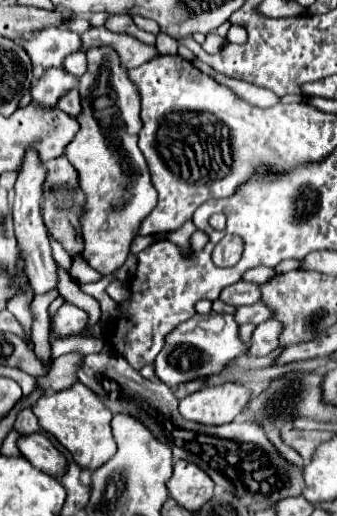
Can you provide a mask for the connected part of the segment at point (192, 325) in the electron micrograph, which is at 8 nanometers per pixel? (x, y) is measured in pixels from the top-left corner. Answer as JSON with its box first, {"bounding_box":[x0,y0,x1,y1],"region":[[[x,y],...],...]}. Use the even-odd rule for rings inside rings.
{"bounding_box":[155,315,247,387],"region":[[[195,315],[189,321],[175,327],[165,337],[165,345],[155,359],[155,375],[169,387],[177,387],[179,383],[185,383],[197,377],[217,375],[227,361],[247,353],[247,345],[241,343],[239,339],[239,333],[237,333],[239,327],[233,315],[225,315],[225,329],[221,333],[211,333],[211,331],[201,329],[199,321],[201,321],[201,315]]]}

